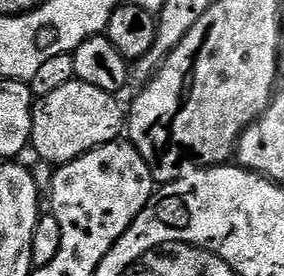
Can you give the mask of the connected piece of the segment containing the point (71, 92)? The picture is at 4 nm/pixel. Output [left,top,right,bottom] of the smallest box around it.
[30,79,124,165]

